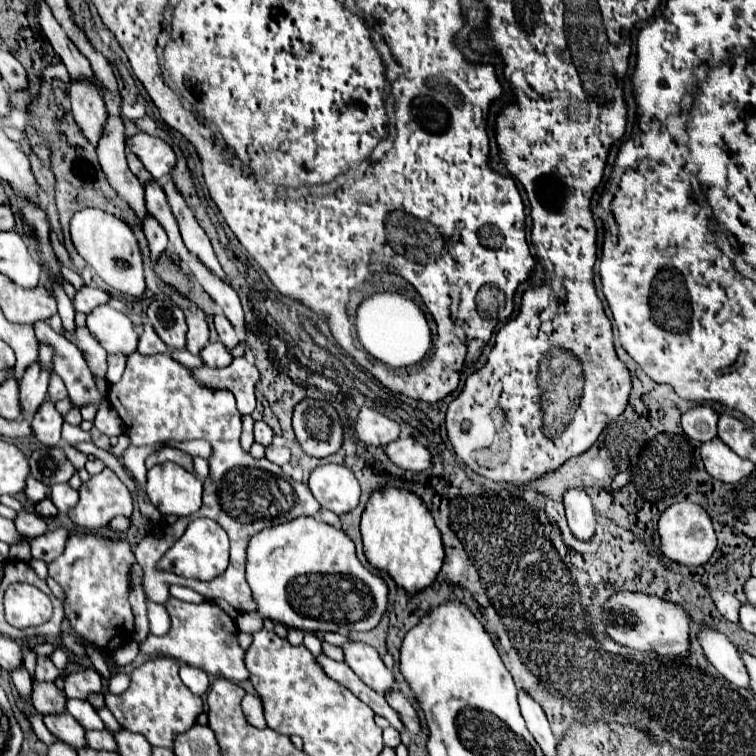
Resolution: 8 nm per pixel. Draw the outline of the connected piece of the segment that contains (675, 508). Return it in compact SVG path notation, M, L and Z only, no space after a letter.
M689 500L671 504L661 514L661 518L657 522L657 530L659 530L659 538L661 538L663 556L681 564L681 566L693 568L693 566L705 564L717 546L717 538L715 538L715 530L711 526L709 514L699 504L693 504Z

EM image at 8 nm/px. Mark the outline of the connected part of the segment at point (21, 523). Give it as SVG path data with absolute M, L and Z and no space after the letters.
M21 510L13 522L15 522L17 532L23 534L25 538L37 538L45 534L49 528L43 516L39 516L37 512L27 512L27 510Z

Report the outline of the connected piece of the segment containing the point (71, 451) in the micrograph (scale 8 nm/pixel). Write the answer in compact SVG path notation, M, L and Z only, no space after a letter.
M61 444L61 448L63 448L63 452L65 452L65 456L69 458L69 462L79 470L79 468L83 468L85 466L85 462L87 462L87 456L85 454L81 454L81 452L77 452L73 446L69 446L69 444Z

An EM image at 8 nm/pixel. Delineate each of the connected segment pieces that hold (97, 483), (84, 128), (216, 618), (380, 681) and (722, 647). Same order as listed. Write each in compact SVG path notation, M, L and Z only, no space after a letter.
M105 468L91 476L79 488L79 504L69 512L69 518L83 528L97 530L115 516L131 516L133 498L127 486L115 472Z
M71 82L71 112L75 122L87 140L97 146L97 140L103 136L105 120L109 118L105 102L95 88L89 88L87 82Z
M169 598L165 608L171 616L171 630L165 636L149 636L143 644L139 644L139 650L143 654L171 656L183 664L201 668L207 674L221 676L237 684L249 678L249 672L243 662L245 650L237 642L239 630L227 612L223 612L215 602L189 604L177 598Z
M345 642L341 646L345 654L345 664L375 692L385 694L393 688L395 678L389 668L385 668L379 652L363 642Z
M705 628L699 632L699 642L709 662L719 670L725 680L729 680L737 688L749 688L749 674L745 672L745 664L739 652L721 632Z

